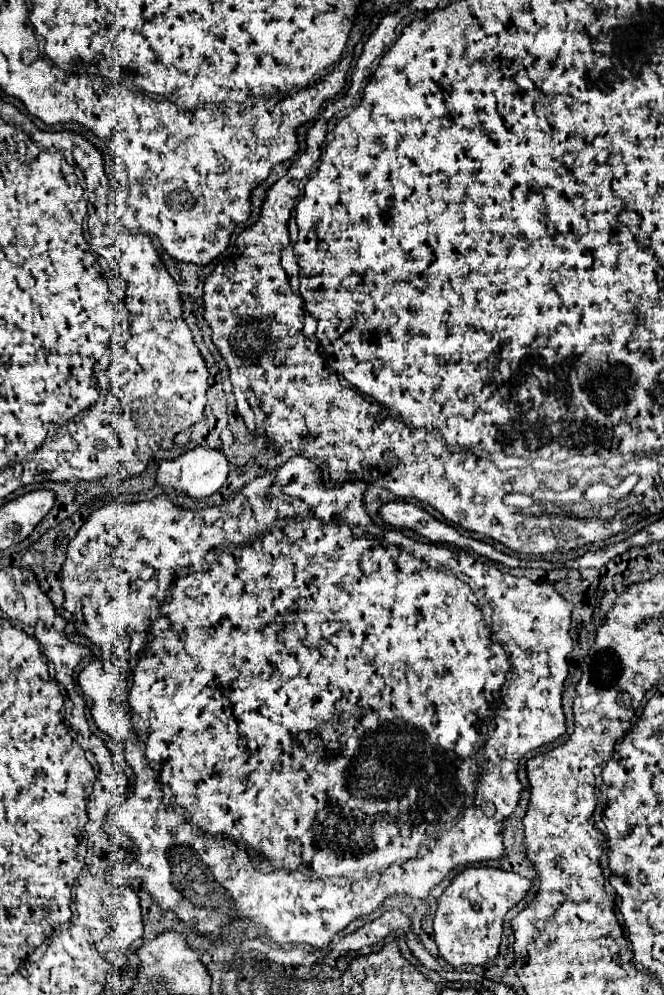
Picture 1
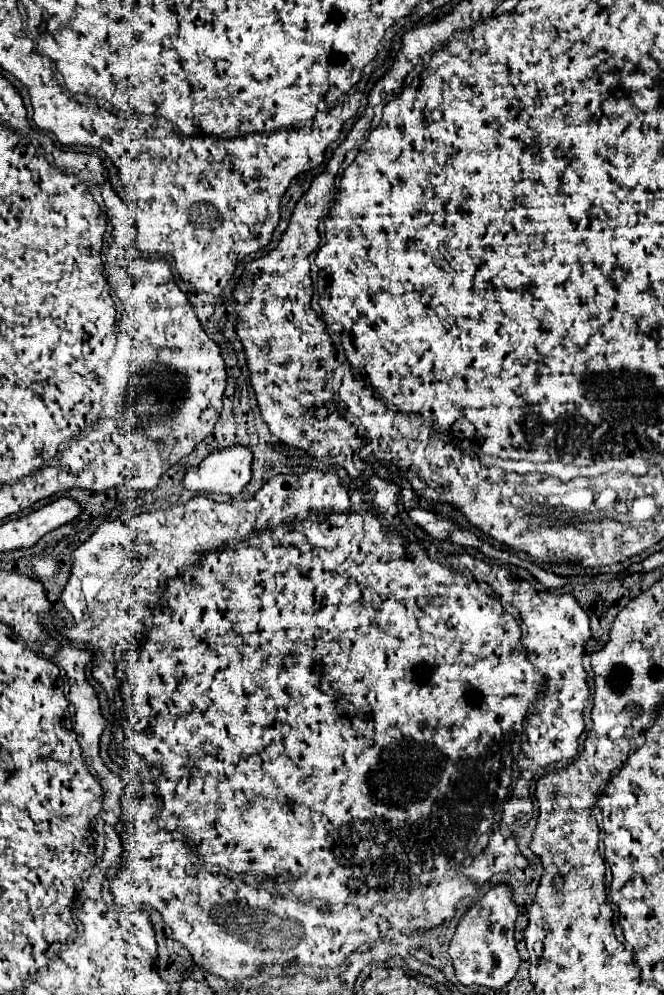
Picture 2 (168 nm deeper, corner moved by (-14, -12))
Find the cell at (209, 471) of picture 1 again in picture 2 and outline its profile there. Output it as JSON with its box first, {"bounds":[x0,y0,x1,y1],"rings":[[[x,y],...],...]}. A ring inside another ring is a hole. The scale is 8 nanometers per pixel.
{"bounds":[184,446,252,496],"rings":[[[244,446],[212,452],[184,476],[184,488],[220,496],[236,496],[250,482],[252,454]]]}

